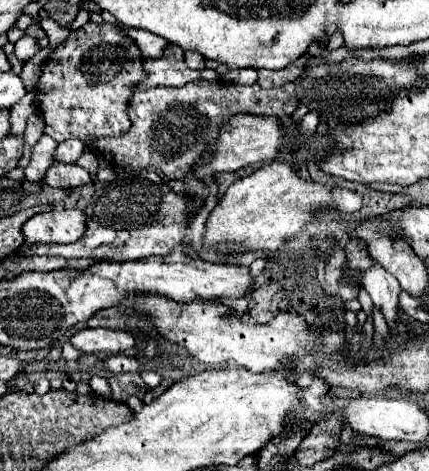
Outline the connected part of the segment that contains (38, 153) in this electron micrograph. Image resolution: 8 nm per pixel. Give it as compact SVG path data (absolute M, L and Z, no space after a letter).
M43 134L41 140L33 146L31 162L25 168L25 178L29 182L37 182L37 180L43 178L43 174L47 172L47 168L55 162L55 150L57 150L57 146L59 146L59 142L55 142L47 134Z

